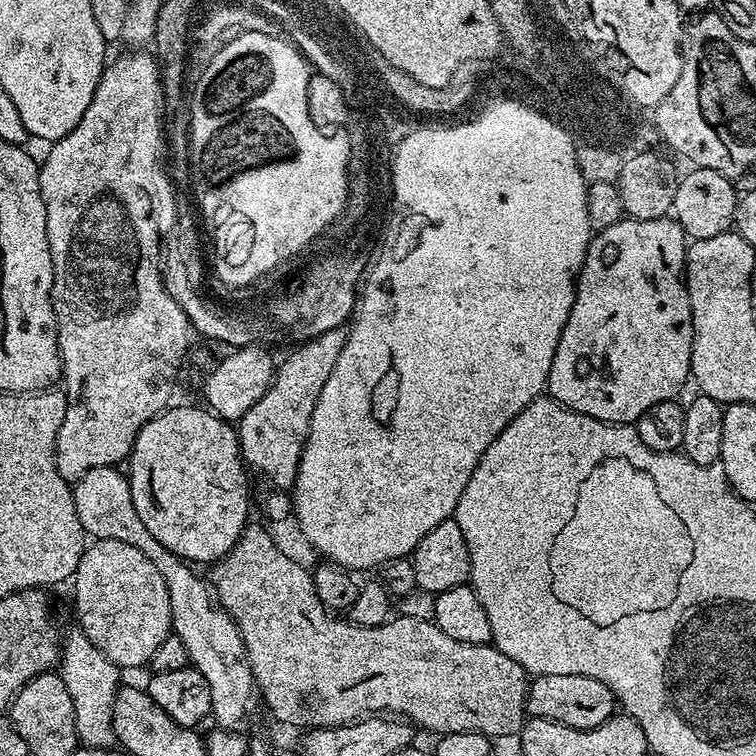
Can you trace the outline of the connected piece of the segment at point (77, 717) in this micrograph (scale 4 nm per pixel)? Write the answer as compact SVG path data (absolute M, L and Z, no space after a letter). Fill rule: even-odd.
M73 630L69 636L65 635L60 649L60 662L58 671L62 682L66 682L66 690L70 693L70 702L74 702L74 722L76 723L76 739L86 748L111 748L117 747L116 735L114 734L114 698L117 690L122 687L121 669L117 668L86 634L79 630Z

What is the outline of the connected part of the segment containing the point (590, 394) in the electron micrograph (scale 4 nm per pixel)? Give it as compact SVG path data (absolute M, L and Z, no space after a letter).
M671 215L653 220L633 220L621 218L612 226L597 231L588 243L586 258L580 267L580 277L576 280L576 297L574 306L570 310L570 318L566 318L566 326L562 330L562 338L558 342L558 350L554 350L554 362L550 362L548 375L547 395L557 400L562 406L574 410L583 416L598 418L602 422L611 424L635 425L636 419L650 406L658 402L676 400L679 397L680 387L689 383L692 375L692 307L688 297L688 281L686 279L686 235L682 226Z

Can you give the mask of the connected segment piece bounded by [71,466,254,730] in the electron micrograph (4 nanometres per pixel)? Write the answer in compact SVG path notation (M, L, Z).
M98 466L89 470L82 474L82 478L75 480L71 489L74 510L78 510L78 522L82 522L85 535L97 540L127 542L129 546L142 550L142 554L146 554L146 558L158 566L158 574L162 574L170 594L173 633L182 638L189 665L196 668L198 674L206 678L206 686L210 686L211 719L216 720L219 727L239 729L252 696L254 700L254 681L248 662L244 659L244 643L238 626L216 599L211 583L205 577L203 580L189 561L166 550L166 546L162 546L162 542L158 542L158 538L146 530L142 518L138 518L138 510L134 510L134 494L130 494L128 477L119 467Z

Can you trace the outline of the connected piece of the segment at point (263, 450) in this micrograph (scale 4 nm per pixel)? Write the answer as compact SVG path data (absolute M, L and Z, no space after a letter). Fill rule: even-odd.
M341 326L300 342L302 344L284 361L279 361L266 394L262 394L238 422L240 454L245 465L253 473L265 476L276 487L273 489L288 490L296 482L310 418L314 406L318 406L318 394L322 394L322 386L326 386L326 378L330 378L330 370L334 370L334 362L338 362L338 354L342 354L347 337L348 328Z

